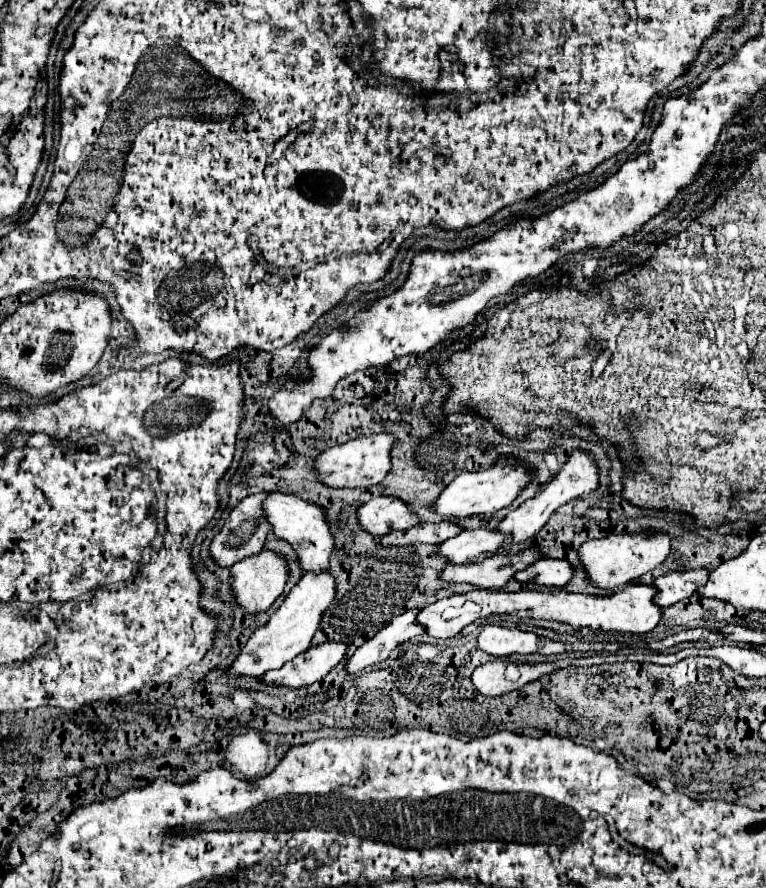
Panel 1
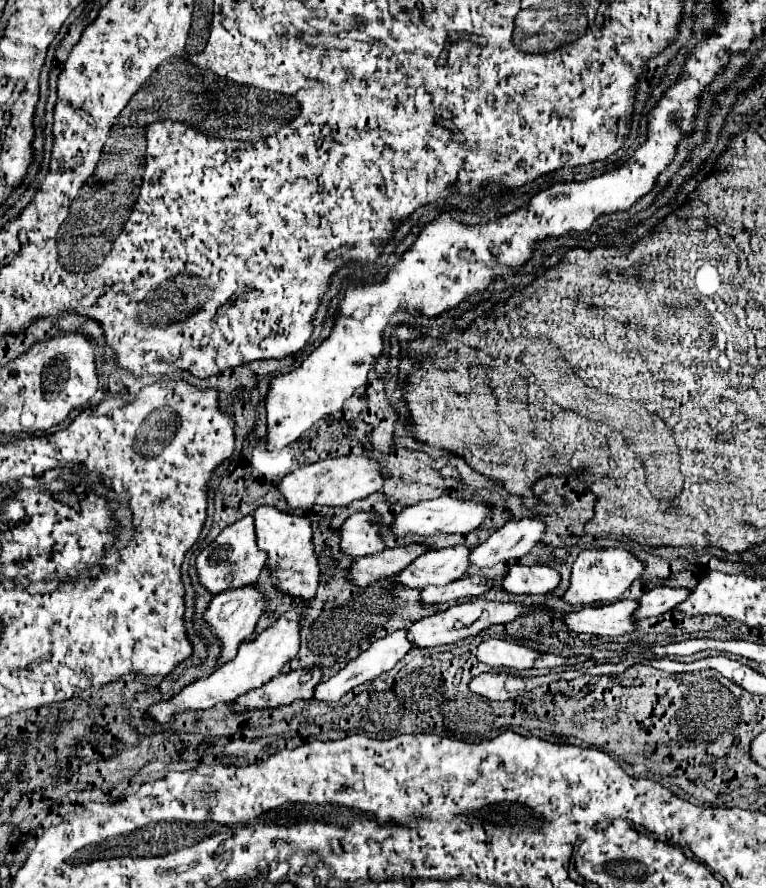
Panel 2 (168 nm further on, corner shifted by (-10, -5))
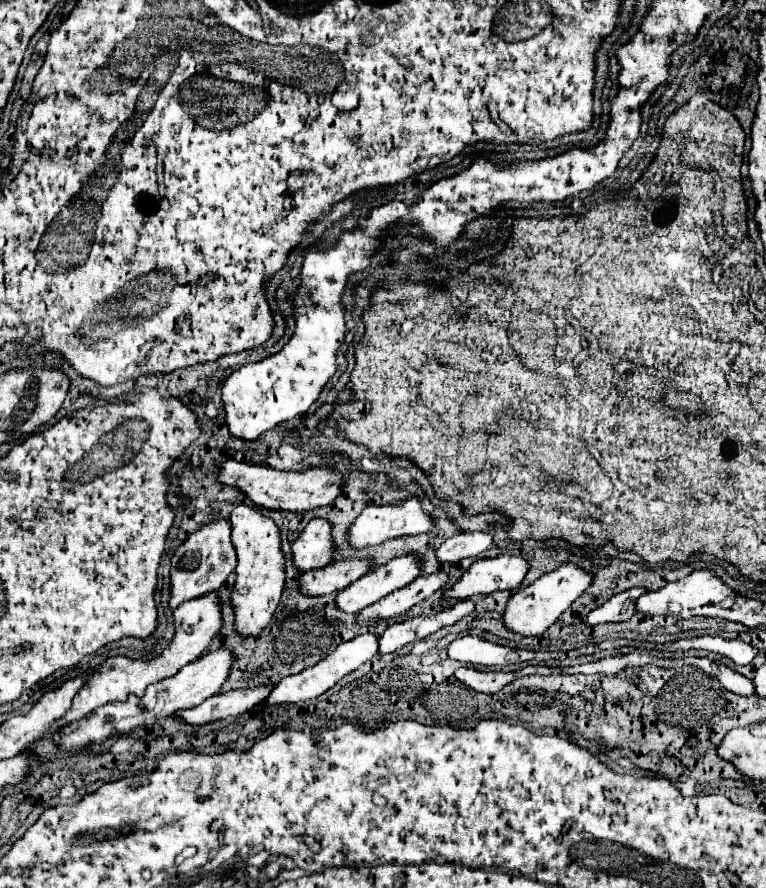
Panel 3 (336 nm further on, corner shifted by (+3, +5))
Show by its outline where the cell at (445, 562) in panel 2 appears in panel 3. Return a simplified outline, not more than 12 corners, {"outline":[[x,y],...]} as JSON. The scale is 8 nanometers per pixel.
{"outline":[[402,555],[338,591],[344,613],[380,601],[420,575],[420,559]]}

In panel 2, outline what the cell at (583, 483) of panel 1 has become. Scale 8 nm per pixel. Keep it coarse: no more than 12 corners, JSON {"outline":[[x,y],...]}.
{"outline":[[511,519],[475,547],[469,561],[493,567],[539,545],[545,523]]}

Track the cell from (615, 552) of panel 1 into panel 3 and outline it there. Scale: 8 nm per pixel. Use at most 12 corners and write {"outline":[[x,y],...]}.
{"outline":[[564,563],[518,589],[502,621],[512,633],[542,635],[592,583]]}

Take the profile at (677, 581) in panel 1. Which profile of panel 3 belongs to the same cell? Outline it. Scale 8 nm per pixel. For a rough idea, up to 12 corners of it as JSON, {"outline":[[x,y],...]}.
{"outline":[[646,589],[616,593],[580,623],[616,623],[634,615],[634,601]]}

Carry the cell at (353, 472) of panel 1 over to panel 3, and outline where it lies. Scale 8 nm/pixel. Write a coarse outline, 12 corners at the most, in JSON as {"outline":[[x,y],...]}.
{"outline":[[216,463],[220,483],[252,505],[290,513],[332,503],[342,475],[330,467],[276,471]]}

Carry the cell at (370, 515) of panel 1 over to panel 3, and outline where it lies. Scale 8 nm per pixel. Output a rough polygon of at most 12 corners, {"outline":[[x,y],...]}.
{"outline":[[312,519],[292,541],[300,573],[332,559],[330,523]]}

